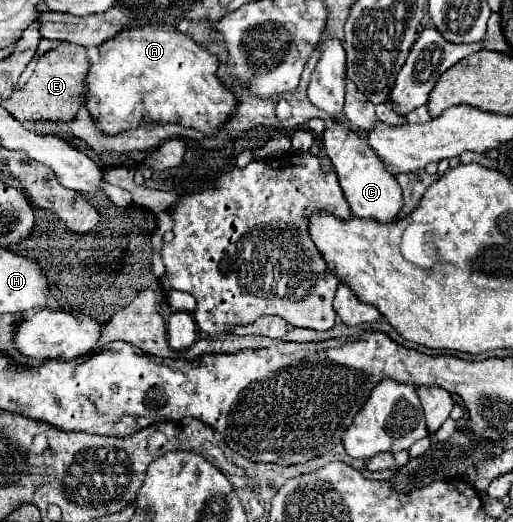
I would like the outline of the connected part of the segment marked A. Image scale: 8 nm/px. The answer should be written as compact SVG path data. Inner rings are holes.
M166 22L136 26L98 46L84 76L84 104L102 134L120 134L142 123L178 122L214 136L236 110L234 92L218 78L218 58Z

